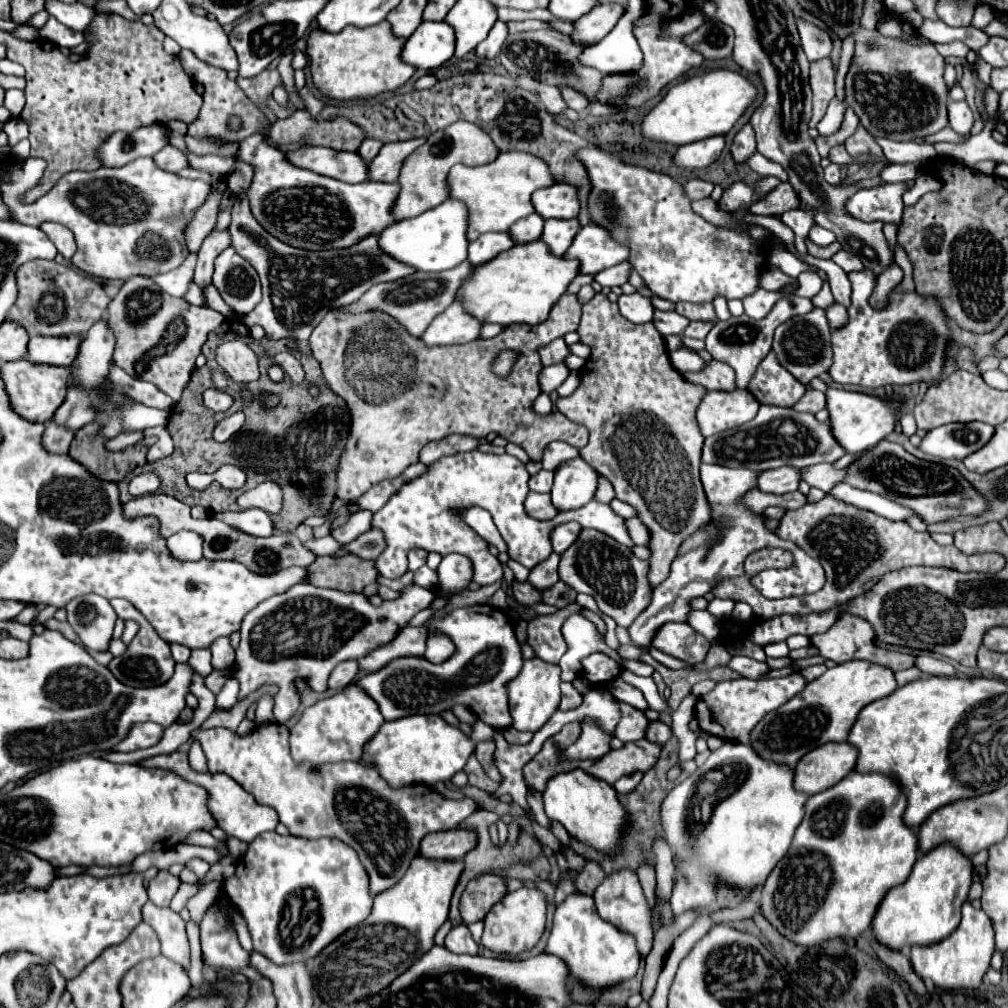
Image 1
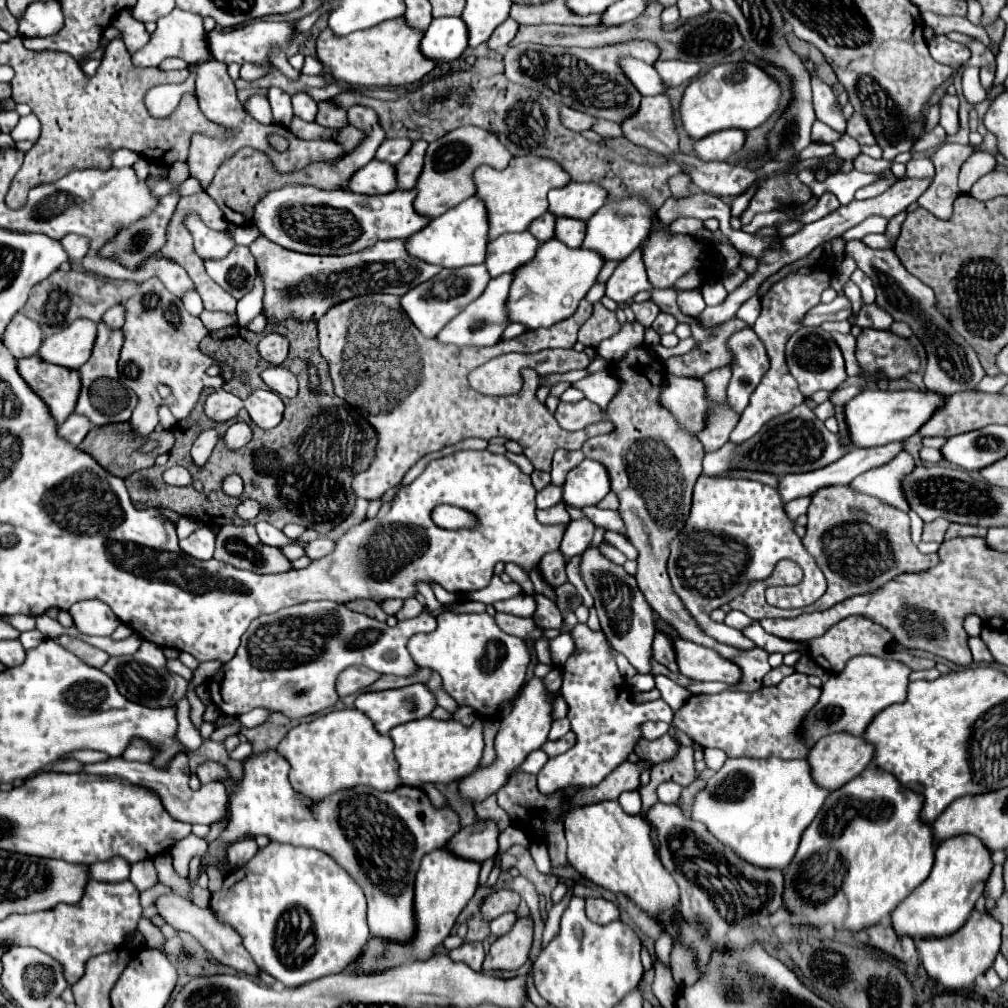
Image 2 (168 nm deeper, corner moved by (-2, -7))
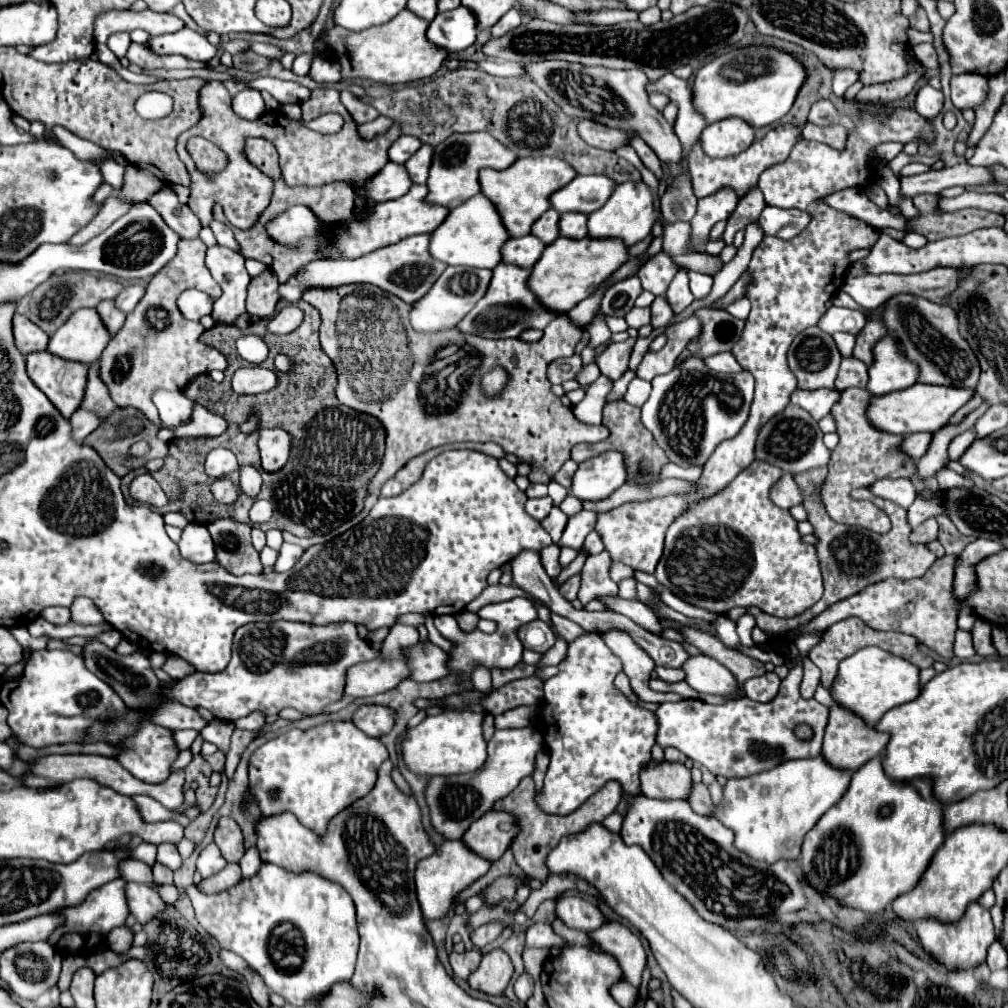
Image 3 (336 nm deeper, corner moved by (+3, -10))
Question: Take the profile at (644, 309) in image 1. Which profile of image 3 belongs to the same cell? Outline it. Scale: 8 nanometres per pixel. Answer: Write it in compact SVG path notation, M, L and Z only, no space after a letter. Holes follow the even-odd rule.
M628 338L624 342L610 342L596 360L600 366L600 372L610 380L618 380L628 368L628 360L634 344L636 344L636 338Z

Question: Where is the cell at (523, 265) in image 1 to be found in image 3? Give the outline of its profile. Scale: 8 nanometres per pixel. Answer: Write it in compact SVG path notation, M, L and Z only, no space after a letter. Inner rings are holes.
M556 238L546 246L542 258L534 264L532 274L528 278L530 292L546 306L546 310L554 310L554 314L570 312L580 300L590 296L614 270L618 270L628 260L628 248L614 238Z

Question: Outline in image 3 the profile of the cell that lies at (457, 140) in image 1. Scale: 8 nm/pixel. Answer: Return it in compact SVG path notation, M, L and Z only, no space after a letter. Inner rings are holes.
M472 132L472 134L454 134L440 142L434 148L434 158L430 166L430 176L428 176L428 196L426 202L438 204L444 208L456 208L474 194L480 192L478 184L478 170L480 168L494 168L494 170L504 170L511 166L516 160L516 154L502 146L496 138L492 138L488 132Z

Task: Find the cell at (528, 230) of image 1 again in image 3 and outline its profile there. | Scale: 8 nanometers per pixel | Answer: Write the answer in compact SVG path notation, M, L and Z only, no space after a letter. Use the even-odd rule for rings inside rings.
M548 210L544 212L532 226L532 234L536 238L540 238L544 244L550 244L558 238L558 220L560 220L560 214L556 210Z

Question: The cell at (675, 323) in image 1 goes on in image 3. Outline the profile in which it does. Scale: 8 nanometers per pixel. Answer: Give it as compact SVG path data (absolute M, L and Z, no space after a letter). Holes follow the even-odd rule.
M656 298L650 308L652 308L652 328L664 328L674 318L674 312L666 298Z

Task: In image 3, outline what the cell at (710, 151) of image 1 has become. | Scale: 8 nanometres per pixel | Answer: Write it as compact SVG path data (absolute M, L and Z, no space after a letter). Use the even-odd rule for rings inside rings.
M726 118L706 126L700 134L700 146L710 158L728 158L744 152L754 142L754 128L740 118Z

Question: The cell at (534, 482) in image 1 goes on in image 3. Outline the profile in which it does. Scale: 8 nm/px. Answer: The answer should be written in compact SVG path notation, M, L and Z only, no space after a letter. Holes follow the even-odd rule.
M544 496L544 498L532 498L526 502L526 512L530 516L534 516L536 520L542 520L552 508L552 498L550 496Z

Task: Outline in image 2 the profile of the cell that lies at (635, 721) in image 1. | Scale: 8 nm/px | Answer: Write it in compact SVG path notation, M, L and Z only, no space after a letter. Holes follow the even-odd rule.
M663 735L657 741L641 739L639 747L635 747L635 753L643 761L647 761L651 767L659 765L659 763L665 763L665 761L671 761L677 751L679 751L679 745L671 739L671 735Z

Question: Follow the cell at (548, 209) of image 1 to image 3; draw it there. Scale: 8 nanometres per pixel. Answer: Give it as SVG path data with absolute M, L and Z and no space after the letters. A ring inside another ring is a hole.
M576 176L550 196L550 204L558 214L582 212L588 216L606 204L612 190L614 182L606 176Z

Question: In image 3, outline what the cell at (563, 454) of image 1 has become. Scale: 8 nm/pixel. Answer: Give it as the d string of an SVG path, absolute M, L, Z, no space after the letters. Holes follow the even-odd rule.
M574 460L564 462L564 464L562 464L562 468L554 474L554 480L556 480L558 484L562 484L564 488L570 488L570 484L572 484L572 476L574 476L576 468L578 468L578 464L576 464Z

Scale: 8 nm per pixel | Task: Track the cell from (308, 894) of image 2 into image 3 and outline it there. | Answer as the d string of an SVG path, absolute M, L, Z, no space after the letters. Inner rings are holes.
M262 862L258 874L252 878L242 878L236 886L218 892L218 894L202 894L194 886L188 888L188 896L196 910L196 920L200 926L214 936L222 948L236 952L242 956L250 968L254 968L270 992L280 994L286 1002L294 1006L302 1006L306 1000L320 998L326 994L334 982L350 980L356 966L358 952L358 928L354 914L354 900L342 886L322 878L320 874L310 874L310 870L302 874L290 874L290 870L282 870L282 866L274 866L272 862Z

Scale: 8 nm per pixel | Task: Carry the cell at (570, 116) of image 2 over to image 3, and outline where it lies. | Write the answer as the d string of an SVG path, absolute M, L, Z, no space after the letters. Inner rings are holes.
M580 120L578 122L578 134L586 144L602 148L602 150L614 150L622 144L628 144L628 138L630 138L622 130L608 128L604 124L594 122L594 120Z

